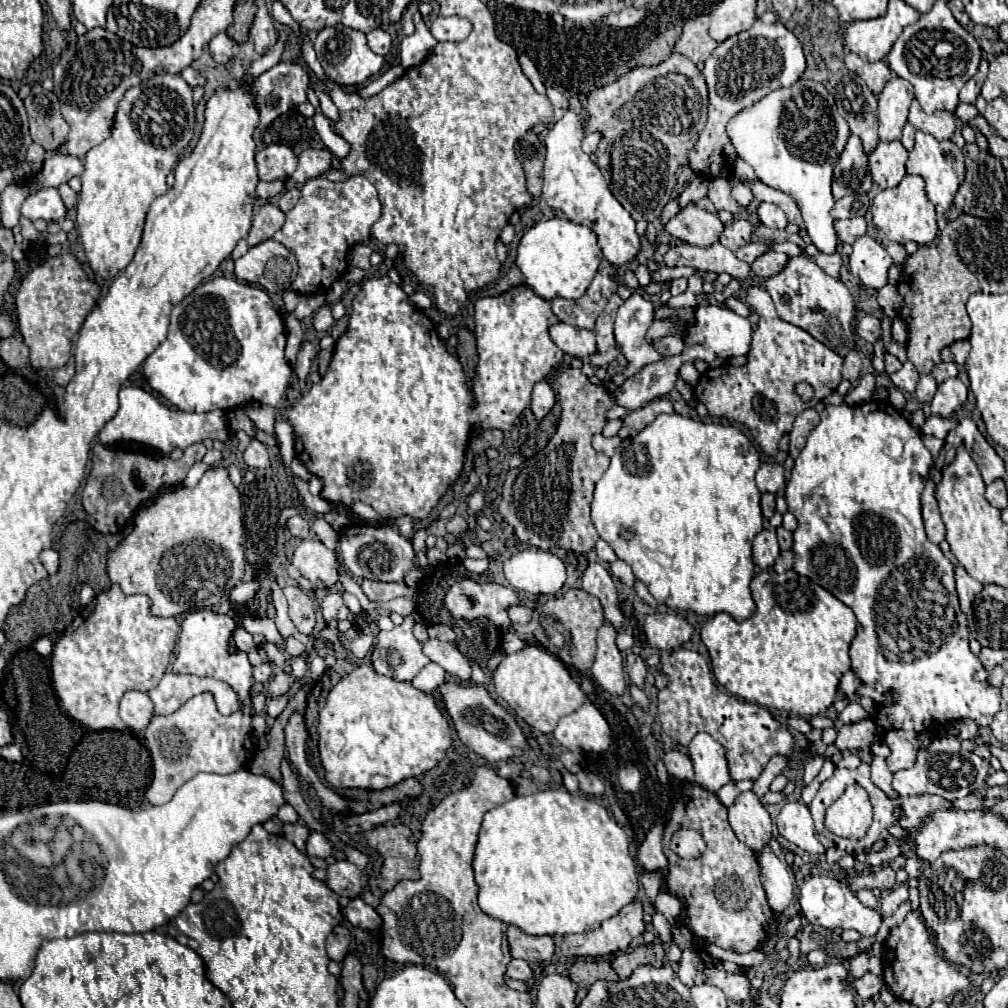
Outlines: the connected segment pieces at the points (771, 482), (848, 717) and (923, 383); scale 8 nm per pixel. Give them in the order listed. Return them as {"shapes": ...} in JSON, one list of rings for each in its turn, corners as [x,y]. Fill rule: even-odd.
{"shapes":[[[[763,463],[757,471],[757,489],[761,493],[777,493],[785,487],[785,471],[779,463]]],[[[849,703],[849,705],[843,709],[843,713],[839,713],[839,715],[835,717],[835,725],[833,725],[833,729],[837,731],[841,725],[857,723],[857,721],[867,719],[867,717],[869,717],[869,713],[867,713],[859,703]]],[[[921,375],[917,389],[915,389],[915,395],[921,403],[929,403],[935,395],[935,389],[937,389],[937,381],[931,375]]]]}

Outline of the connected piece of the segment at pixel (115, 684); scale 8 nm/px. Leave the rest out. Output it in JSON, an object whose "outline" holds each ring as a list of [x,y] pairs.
{"outline":[[[111,585],[109,591],[97,595],[79,617],[65,629],[61,639],[53,645],[51,673],[57,698],[64,711],[75,721],[89,729],[127,729],[119,717],[119,701],[127,691],[151,691],[163,677],[169,657],[173,653],[179,633],[179,623],[169,617],[155,617],[151,613],[151,601],[147,595],[125,595],[119,585]]]}

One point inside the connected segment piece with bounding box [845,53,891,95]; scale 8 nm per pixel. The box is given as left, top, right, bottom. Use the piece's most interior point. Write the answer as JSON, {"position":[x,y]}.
{"position":[876,74]}

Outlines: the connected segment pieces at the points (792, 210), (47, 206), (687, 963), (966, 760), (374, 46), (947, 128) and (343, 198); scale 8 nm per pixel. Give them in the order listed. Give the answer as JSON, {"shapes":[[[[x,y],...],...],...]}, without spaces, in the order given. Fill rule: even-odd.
{"shapes":[[[[753,179],[753,181],[747,183],[747,185],[749,185],[749,189],[751,189],[751,193],[753,193],[753,197],[755,197],[757,201],[767,201],[767,203],[779,205],[779,207],[783,209],[783,213],[787,215],[789,223],[795,223],[799,229],[805,229],[805,223],[803,223],[803,219],[801,219],[801,213],[799,213],[795,201],[793,201],[787,193],[783,193],[783,191],[779,191],[779,189],[773,189],[773,187],[761,183],[759,179]]],[[[41,189],[33,193],[21,209],[23,217],[35,221],[35,219],[45,219],[45,221],[59,221],[65,217],[67,207],[63,205],[57,189]]],[[[683,951],[683,957],[681,957],[681,961],[677,963],[677,975],[679,975],[679,979],[687,985],[687,987],[691,987],[693,985],[693,979],[695,979],[695,967],[697,967],[697,961],[699,961],[699,955],[697,955],[697,951]]],[[[943,733],[943,735],[935,737],[929,747],[919,751],[915,767],[897,771],[893,775],[893,789],[901,797],[917,797],[923,793],[931,793],[931,795],[939,795],[947,801],[953,801],[953,799],[967,797],[973,791],[981,791],[987,775],[989,775],[989,761],[977,757],[973,751],[967,751],[955,735]],[[945,787],[951,787],[951,791]]],[[[373,29],[367,33],[367,43],[371,47],[373,53],[377,55],[387,55],[389,49],[391,49],[391,37],[387,31],[383,29]]],[[[917,101],[911,103],[909,107],[909,123],[913,123],[915,129],[933,135],[935,139],[943,141],[949,139],[955,131],[955,123],[953,123],[953,115],[947,111],[935,111],[931,115],[923,113],[921,105]]],[[[355,175],[343,183],[333,183],[325,177],[307,181],[301,187],[301,199],[286,213],[285,225],[273,235],[273,239],[283,243],[299,263],[299,273],[291,283],[291,291],[303,295],[325,293],[347,269],[347,251],[369,239],[369,229],[379,217],[381,203],[377,189],[367,177]]]]}

